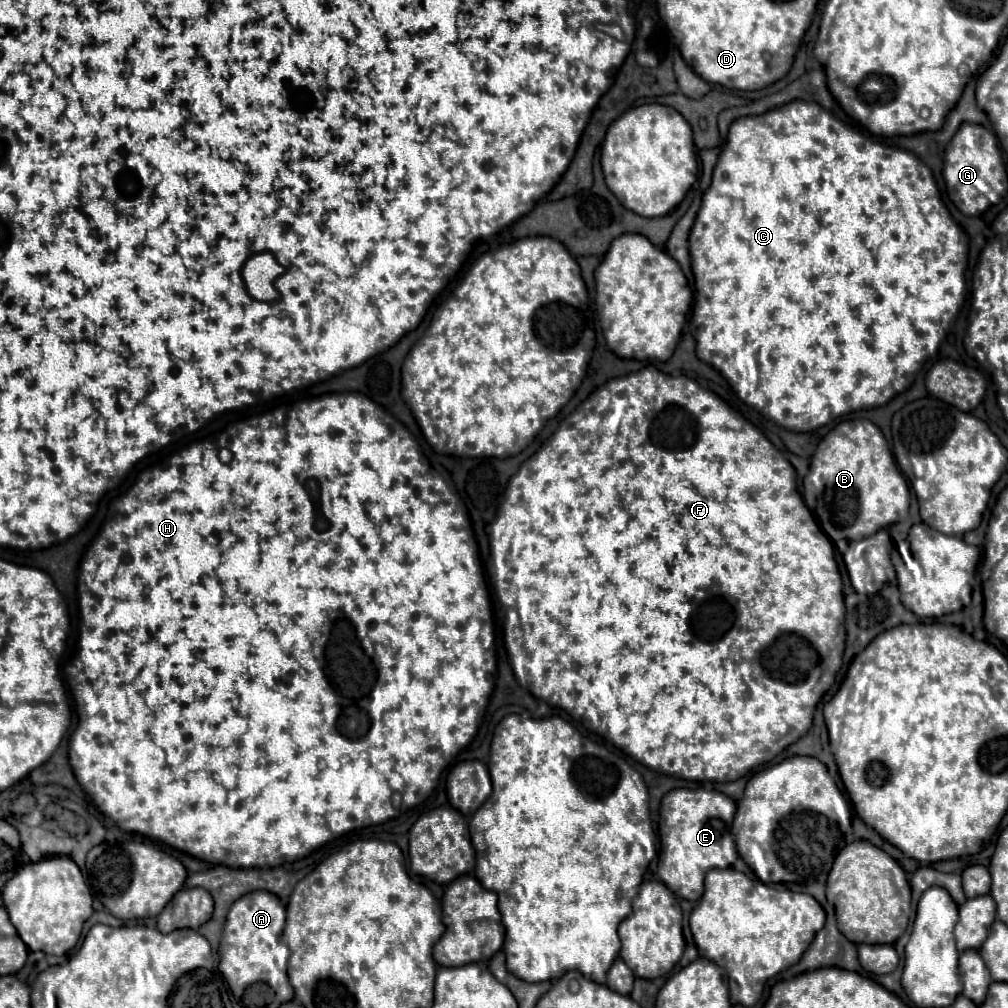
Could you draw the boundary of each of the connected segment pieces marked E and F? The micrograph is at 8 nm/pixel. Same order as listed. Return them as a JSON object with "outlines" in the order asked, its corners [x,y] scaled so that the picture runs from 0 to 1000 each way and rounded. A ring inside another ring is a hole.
{"outlines":[[[[668,783],[656,795],[654,870],[676,892],[693,894],[703,862],[721,862],[731,852],[725,818],[729,795],[709,783]]],[[[644,362],[644,364],[640,364],[632,370],[624,370],[620,374],[606,376],[596,386],[586,390],[563,416],[559,416],[559,420],[555,422],[555,426],[551,428],[551,432],[548,433],[546,438],[539,441],[525,457],[521,457],[517,461],[513,471],[507,473],[507,477],[503,481],[501,497],[496,502],[491,516],[483,522],[482,529],[486,539],[486,554],[481,561],[486,577],[484,585],[485,589],[490,587],[493,596],[497,597],[495,597],[496,603],[500,604],[501,607],[500,640],[503,653],[507,663],[509,662],[508,665],[515,680],[526,688],[529,688],[528,689],[531,689],[530,691],[535,695],[539,693],[537,695],[540,695],[546,701],[550,703],[559,701],[580,723],[584,723],[588,727],[592,725],[592,729],[608,735],[614,743],[618,743],[630,755],[634,755],[634,757],[638,757],[638,759],[642,759],[642,761],[646,761],[654,767],[678,771],[678,773],[684,773],[684,775],[721,777],[721,775],[729,775],[729,773],[737,771],[751,757],[765,755],[767,751],[771,751],[775,747],[775,743],[781,743],[785,737],[789,737],[791,733],[795,733],[803,725],[805,715],[807,715],[807,705],[827,678],[828,670],[835,661],[835,650],[839,635],[839,626],[836,622],[836,616],[838,616],[836,578],[832,564],[830,564],[830,559],[828,559],[826,539],[822,537],[822,533],[818,533],[818,529],[814,527],[814,523],[811,521],[807,511],[803,509],[803,505],[797,499],[797,493],[791,485],[789,463],[771,447],[771,443],[755,428],[751,428],[743,418],[733,416],[731,410],[727,410],[715,394],[693,384],[689,378],[686,378],[682,374],[666,374],[666,372],[652,368],[648,362]]]]}

